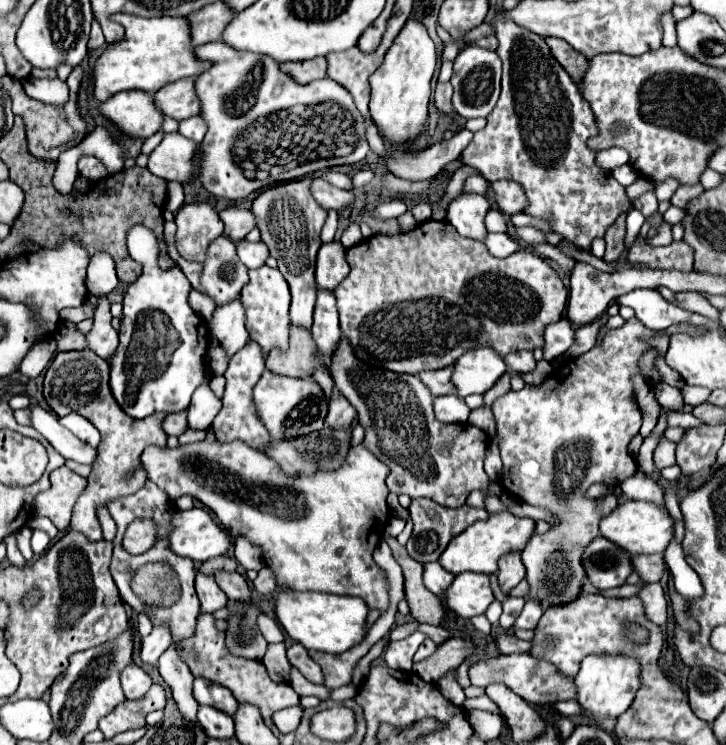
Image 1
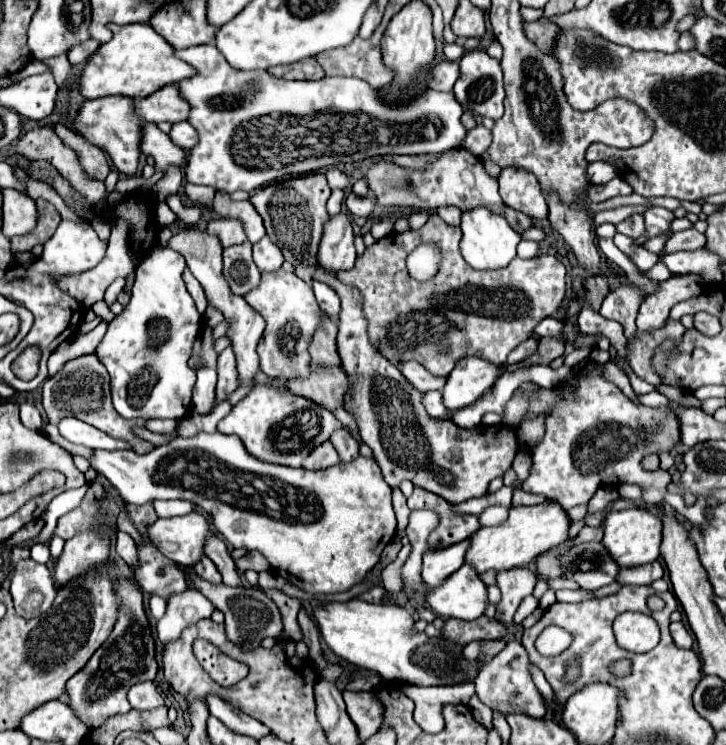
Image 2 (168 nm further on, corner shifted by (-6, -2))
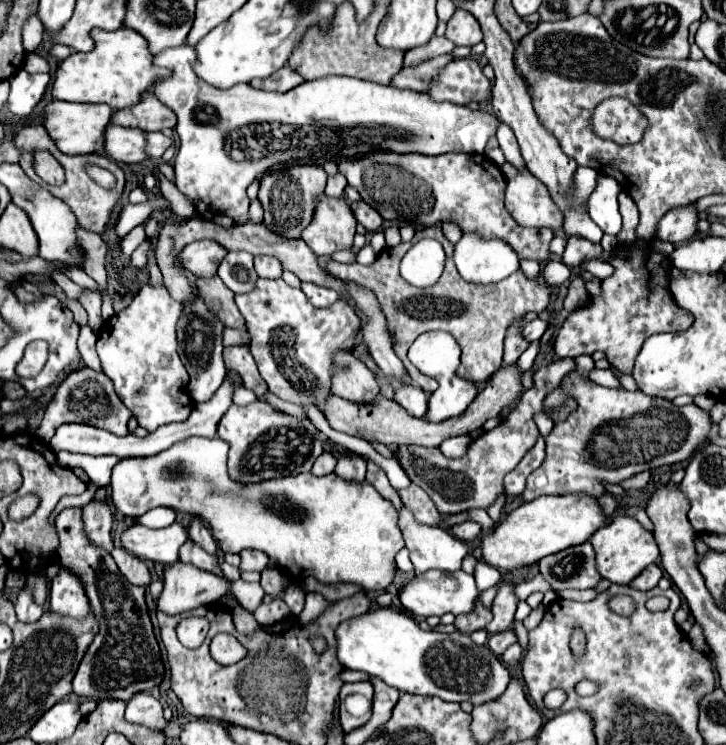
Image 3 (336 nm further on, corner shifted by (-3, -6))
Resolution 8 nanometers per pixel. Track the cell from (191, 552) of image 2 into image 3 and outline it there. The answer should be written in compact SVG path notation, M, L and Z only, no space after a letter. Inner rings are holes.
M173 522L171 526L159 530L133 524L121 534L121 546L127 552L143 560L153 560L163 564L179 560L177 552L185 540L187 540L187 530L179 522Z

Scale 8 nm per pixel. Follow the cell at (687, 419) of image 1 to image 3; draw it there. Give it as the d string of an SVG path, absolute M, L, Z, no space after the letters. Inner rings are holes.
M593 370L589 376L591 376L591 380L593 380L593 382L603 384L603 386L617 386L617 388L621 386L621 384L619 384L619 380L613 376L613 372L611 372L611 370Z

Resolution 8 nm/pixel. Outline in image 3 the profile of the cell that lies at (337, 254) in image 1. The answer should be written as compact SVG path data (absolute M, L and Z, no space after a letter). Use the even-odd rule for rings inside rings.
M321 194L317 198L317 206L315 206L315 214L309 222L309 226L305 226L301 238L307 242L307 246L317 254L317 256L331 256L335 250L349 250L353 244L353 236L355 236L355 226L357 220L353 216L351 206L347 204L345 196L339 198L329 198L327 194Z

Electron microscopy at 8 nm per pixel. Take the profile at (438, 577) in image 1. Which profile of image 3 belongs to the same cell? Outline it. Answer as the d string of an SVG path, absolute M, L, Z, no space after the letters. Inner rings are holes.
M401 506L399 510L399 530L403 534L403 542L405 542L405 548L409 550L411 554L411 562L415 566L415 574L423 574L427 570L443 570L443 572L455 572L455 570L461 570L461 560L465 558L465 554L469 552L469 546L461 540L457 540L455 536L451 536L447 530L439 528L439 526L425 526L421 522L415 522L413 514Z

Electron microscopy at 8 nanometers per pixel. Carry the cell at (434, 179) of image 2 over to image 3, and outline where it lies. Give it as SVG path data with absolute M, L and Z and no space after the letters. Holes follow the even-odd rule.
M371 152L363 158L339 158L339 172L347 182L361 194L361 198L373 206L383 220L401 220L413 226L439 226L443 222L455 222L461 232L479 232L483 238L499 238L507 242L519 258L547 262L549 242L553 240L553 230L547 228L525 228L519 226L507 208L501 206L501 170L499 166L483 154L443 154L443 156L423 156L423 154L391 154L391 152Z

